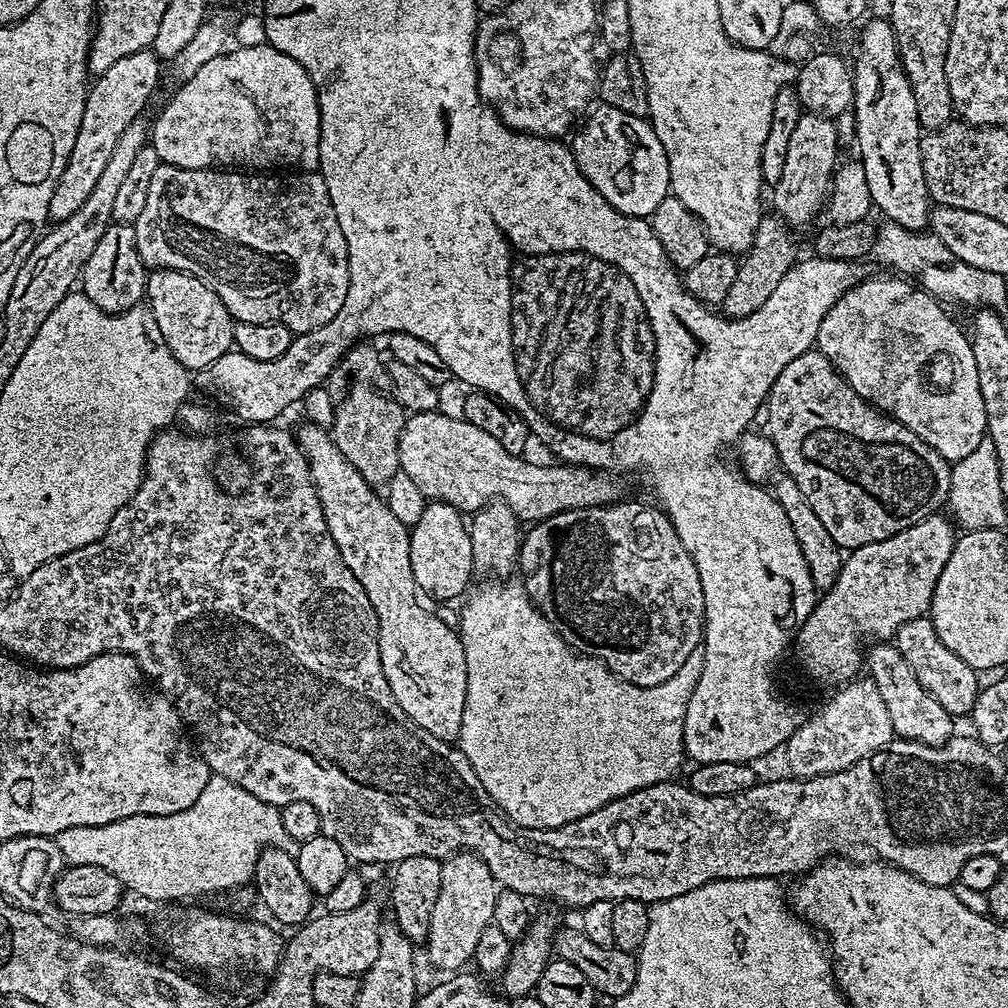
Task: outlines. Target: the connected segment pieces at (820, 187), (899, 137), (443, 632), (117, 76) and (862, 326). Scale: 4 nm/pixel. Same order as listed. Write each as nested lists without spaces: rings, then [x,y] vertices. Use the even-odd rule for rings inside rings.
[[[802,114],[798,118],[798,126],[790,137],[790,147],[786,150],[785,169],[782,178],[771,189],[772,204],[775,215],[785,224],[799,230],[808,224],[816,215],[821,215],[830,196],[832,178],[838,167],[836,160],[836,125],[828,116]]]
[[[874,18],[862,30],[858,44],[856,64],[853,65],[853,96],[852,113],[855,118],[854,141],[858,144],[858,158],[866,170],[866,182],[875,206],[891,223],[912,231],[925,231],[931,221],[932,199],[922,169],[921,139],[922,129],[918,122],[914,92],[906,78],[902,66],[900,51],[897,48],[896,32],[889,19]]]
[[[301,424],[298,443],[308,458],[326,526],[342,554],[342,562],[362,582],[362,590],[366,590],[366,598],[370,598],[370,606],[376,611],[378,654],[382,658],[382,674],[390,682],[390,694],[398,698],[398,706],[426,734],[434,734],[439,740],[459,741],[462,710],[466,710],[466,650],[453,625],[451,628],[442,617],[420,605],[410,564],[409,525],[390,514],[385,497],[381,493],[379,496],[379,491],[342,458],[342,450],[334,446],[325,429],[317,424]]]
[[[143,48],[138,50],[138,54],[114,62],[110,70],[91,81],[82,110],[82,126],[78,126],[78,138],[74,138],[74,150],[70,150],[70,158],[54,186],[54,194],[50,194],[49,221],[70,218],[70,214],[74,214],[74,210],[80,209],[82,202],[94,194],[94,186],[98,178],[102,178],[102,170],[106,170],[114,146],[118,146],[118,138],[122,138],[130,122],[145,115],[144,107],[151,102],[160,82],[160,67],[160,57],[151,48]]]
[[[895,275],[880,276],[855,284],[822,318],[815,347],[873,408],[906,426],[942,458],[955,462],[966,458],[986,438],[988,423],[982,390],[978,390],[978,366],[974,366],[972,341],[944,313],[945,305],[923,288]]]

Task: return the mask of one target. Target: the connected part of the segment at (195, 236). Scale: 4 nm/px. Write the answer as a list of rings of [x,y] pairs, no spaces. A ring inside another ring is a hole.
[[[161,162],[158,170],[154,170],[154,178],[150,182],[150,190],[146,197],[146,206],[142,210],[142,214],[138,214],[135,225],[136,229],[136,245],[138,246],[138,254],[142,258],[145,268],[155,270],[157,268],[169,268],[170,270],[178,270],[179,272],[188,272],[192,276],[197,276],[203,284],[210,286],[210,290],[214,290],[218,294],[218,298],[226,306],[226,310],[232,315],[233,321],[236,322],[254,322],[255,324],[281,324],[286,326],[294,334],[301,332],[309,332],[310,330],[318,330],[322,326],[326,326],[326,322],[330,322],[330,318],[334,318],[334,314],[338,314],[338,310],[342,310],[342,306],[346,302],[346,294],[350,286],[350,266],[348,265],[348,247],[346,246],[346,237],[342,235],[342,226],[338,226],[338,214],[334,214],[334,202],[330,202],[330,190],[326,190],[326,182],[319,171],[316,170],[296,170],[291,174],[249,174],[244,170],[213,170],[210,168],[179,168],[173,164]]]

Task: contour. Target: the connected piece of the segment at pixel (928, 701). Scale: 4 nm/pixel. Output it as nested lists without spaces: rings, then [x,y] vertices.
[[[873,643],[866,652],[866,672],[876,683],[878,690],[882,693],[882,698],[886,701],[892,731],[899,739],[917,740],[939,748],[944,747],[944,743],[952,739],[954,717],[927,692],[922,682],[918,682],[914,670],[910,670],[910,662],[906,662],[903,654],[896,649],[895,643]]]

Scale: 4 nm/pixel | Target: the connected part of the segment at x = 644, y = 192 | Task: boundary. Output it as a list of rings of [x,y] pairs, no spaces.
[[[601,103],[599,107],[593,107],[587,113],[586,119],[575,129],[571,137],[570,147],[574,158],[584,177],[595,186],[598,194],[602,194],[602,198],[606,198],[606,202],[610,202],[610,206],[614,206],[627,216],[651,217],[658,202],[662,202],[662,198],[670,195],[668,186],[670,166],[666,158],[666,150],[662,150],[662,142],[658,142],[658,134],[645,117],[626,114],[626,110],[618,110],[605,103]]]

